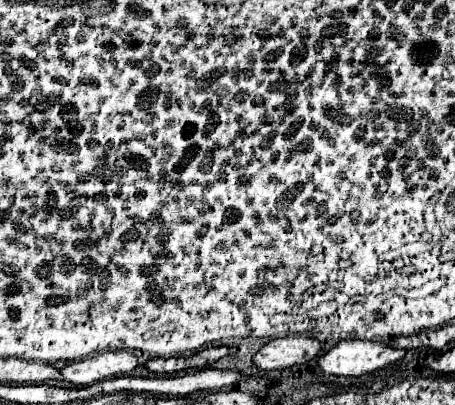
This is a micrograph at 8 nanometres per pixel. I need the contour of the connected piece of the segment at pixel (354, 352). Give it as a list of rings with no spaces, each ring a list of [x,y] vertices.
[[[346,339],[336,343],[326,355],[318,357],[318,367],[330,375],[346,375],[360,377],[364,373],[372,373],[384,365],[398,361],[406,351],[392,349],[382,343]]]

